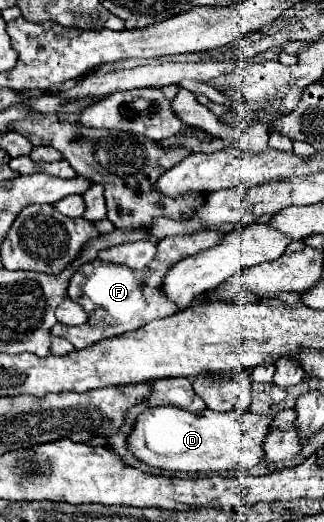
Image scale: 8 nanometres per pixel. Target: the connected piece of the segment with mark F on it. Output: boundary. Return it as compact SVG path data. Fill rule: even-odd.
M202 231L202 233L192 233L190 237L164 237L158 243L158 253L154 261L142 271L134 271L126 265L114 265L114 263L102 263L102 261L88 261L78 267L78 271L72 275L70 285L68 285L68 297L76 303L82 305L82 309L88 315L88 323L80 327L66 327L66 325L57 322L52 327L54 337L64 337L68 339L76 349L88 347L100 339L122 335L128 331L134 331L148 321L154 319L164 319L174 313L178 313L178 307L172 305L170 299L164 299L162 281L164 273L170 269L180 259L186 259L202 249L214 247L220 243L224 235L214 233L214 231Z

